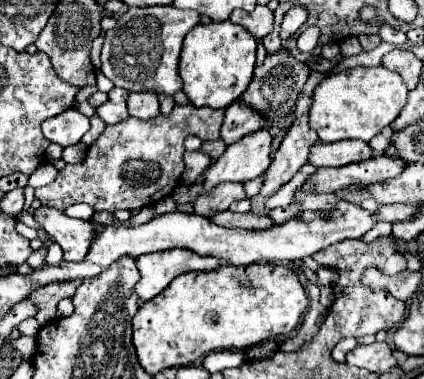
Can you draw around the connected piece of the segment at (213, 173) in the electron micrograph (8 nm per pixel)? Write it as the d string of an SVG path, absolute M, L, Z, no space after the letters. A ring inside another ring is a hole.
M256 130L256 132L250 132L250 134L242 136L238 142L230 144L226 148L226 152L206 170L206 182L204 184L192 184L188 188L178 190L174 194L174 200L176 202L192 202L196 198L196 194L210 192L220 182L248 182L248 180L260 176L272 162L272 158L270 158L270 144L272 144L272 134L268 130Z

